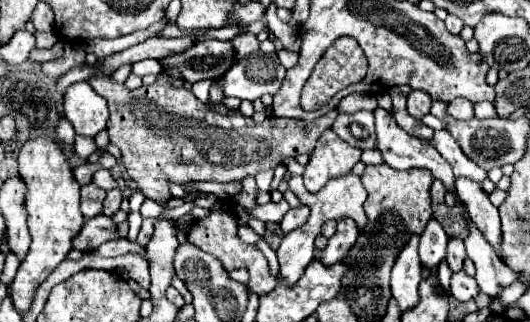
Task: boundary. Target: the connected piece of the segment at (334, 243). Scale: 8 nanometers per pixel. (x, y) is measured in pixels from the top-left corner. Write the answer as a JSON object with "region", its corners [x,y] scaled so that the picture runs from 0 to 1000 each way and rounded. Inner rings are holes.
{"region":[[[666,683],[640,689],[636,720],[621,739],[621,776],[609,776],[598,807],[609,826],[636,820],[658,783],[658,764],[666,764],[670,745],[674,745],[674,696]]]}

